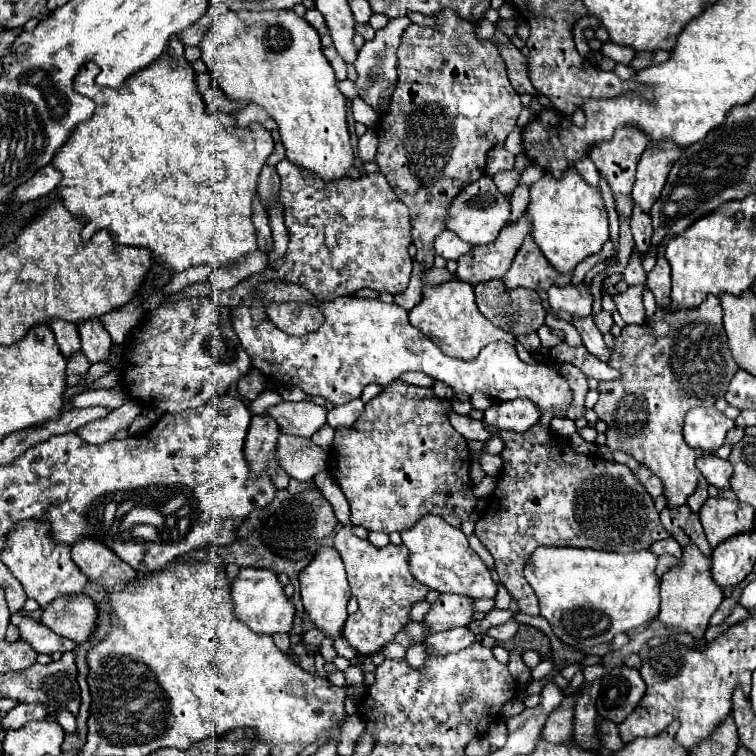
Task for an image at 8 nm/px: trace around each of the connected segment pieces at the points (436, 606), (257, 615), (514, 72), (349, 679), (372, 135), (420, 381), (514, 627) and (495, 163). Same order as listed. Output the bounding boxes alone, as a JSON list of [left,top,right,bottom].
[[422,594,474,634],[232,568,294,634],[500,44,536,94],[344,664,364,684],[358,130,378,162],[398,372,434,386],[488,618,520,640],[486,146,514,176]]

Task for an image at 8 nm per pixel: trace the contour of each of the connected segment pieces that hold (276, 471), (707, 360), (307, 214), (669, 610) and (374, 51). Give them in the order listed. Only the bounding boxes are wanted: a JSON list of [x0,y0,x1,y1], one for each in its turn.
[[244,414,290,488],[594,296,738,508],[218,160,412,306],[656,546,724,638],[356,16,410,114]]

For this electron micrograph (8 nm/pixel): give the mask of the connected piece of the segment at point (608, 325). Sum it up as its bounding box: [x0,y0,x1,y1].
[594,310,614,334]

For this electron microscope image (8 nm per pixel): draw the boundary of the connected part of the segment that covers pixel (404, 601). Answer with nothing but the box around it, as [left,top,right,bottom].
[314,470,426,656]

